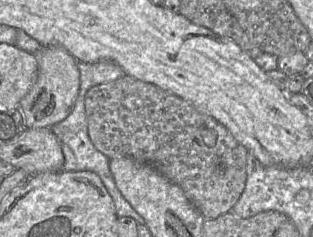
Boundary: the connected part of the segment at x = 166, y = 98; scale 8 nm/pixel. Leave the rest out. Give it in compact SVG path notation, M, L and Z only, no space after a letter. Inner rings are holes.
M124 75L108 83L91 87L87 91L84 101L88 136L94 147L109 159L128 157L154 166L168 180L182 189L186 197L201 212L205 219L214 219L224 213L230 212L232 207L239 200L246 184L246 161L249 151L233 137L231 132L223 124L212 116L199 111L190 102L179 96L169 93L156 85L135 79L128 75Z

